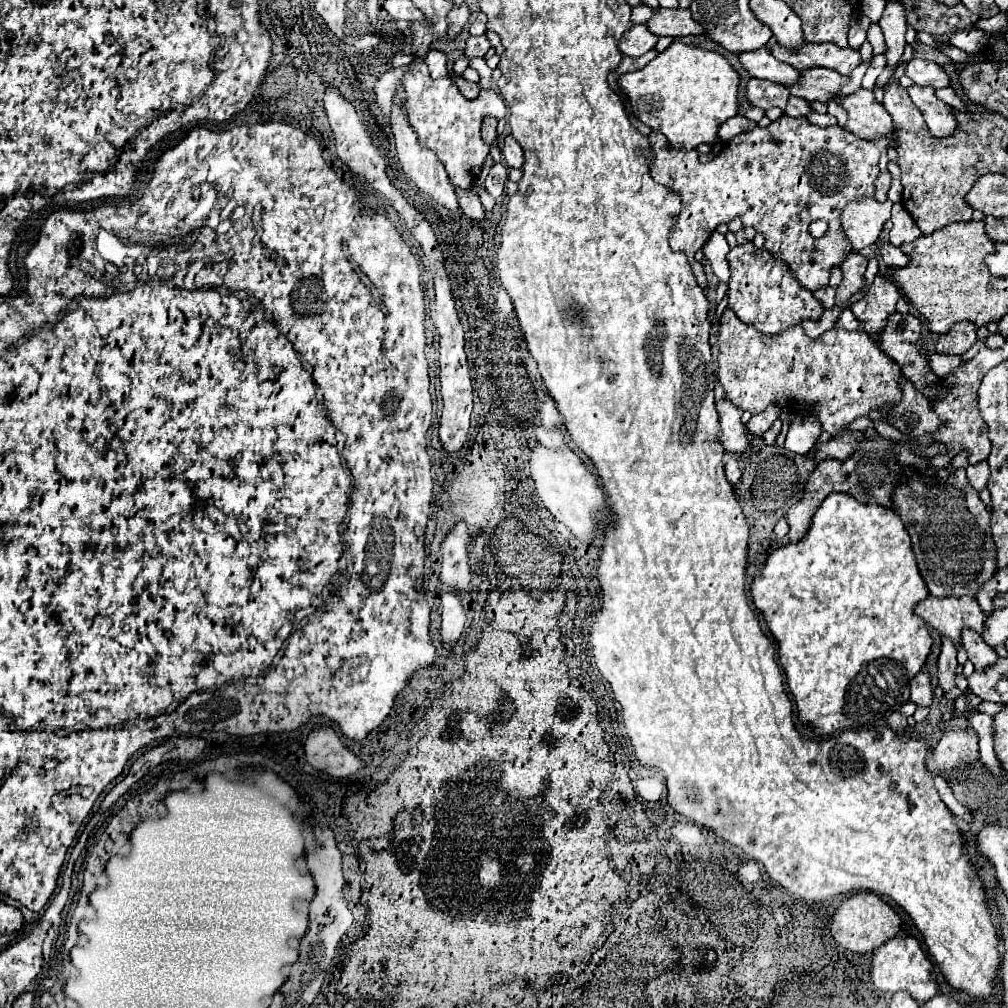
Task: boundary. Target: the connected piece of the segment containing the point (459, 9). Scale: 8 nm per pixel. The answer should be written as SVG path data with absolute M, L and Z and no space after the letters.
M466 3L454 5L452 11L450 11L450 15L446 17L448 19L448 35L450 37L456 37L462 31L464 23L468 21L468 17L470 17L470 9L468 9Z

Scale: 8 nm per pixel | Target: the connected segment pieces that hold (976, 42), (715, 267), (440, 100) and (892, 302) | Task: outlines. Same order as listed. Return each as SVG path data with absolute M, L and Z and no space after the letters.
M968 29L968 31L958 31L950 37L950 45L966 51L966 53L978 53L988 45L988 35L980 29Z
M714 231L710 235L710 239L706 241L706 245L702 247L702 251L704 251L704 257L710 261L714 275L720 281L728 281L730 271L728 271L728 263L726 263L726 253L730 251L730 247L726 243L726 237L720 235L718 231Z
M414 61L412 65L408 65L408 69L390 69L376 83L376 89L374 89L376 103L386 113L386 119L394 103L394 75L398 75L396 85L404 83L404 89L408 95L406 99L408 119L414 131L418 133L420 143L430 145L430 149L438 155L438 159L446 167L448 177L452 179L450 181L452 185L460 189L468 189L476 181L480 167L484 163L484 157L488 155L488 143L484 143L480 135L482 119L484 117L496 117L496 119L506 117L506 105L502 97L494 89L480 89L480 95L474 101L468 101L450 79L444 77L444 79L434 81L428 75L426 63Z
M878 273L864 299L854 303L850 309L856 315L856 319L862 323L862 329L876 339L882 333L882 327L886 327L888 317L896 311L898 299L900 295L894 283L882 279L882 275Z

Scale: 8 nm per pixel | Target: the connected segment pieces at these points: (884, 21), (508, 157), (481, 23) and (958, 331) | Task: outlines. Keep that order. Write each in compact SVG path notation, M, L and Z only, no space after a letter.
M888 1L886 11L880 19L880 27L886 39L886 59L888 65L894 67L898 63L898 59L902 57L904 51L904 33L906 33L906 17L904 17L904 7L900 1Z
M506 135L504 143L502 143L502 157L504 157L504 165L512 167L512 169L520 169L524 163L524 155L520 145L512 139L512 135Z
M476 13L476 17L470 21L468 33L470 33L470 37L476 37L476 35L484 35L484 31L486 31L486 15Z
M958 323L950 331L942 333L936 351L944 355L962 355L976 343L976 327L972 323Z

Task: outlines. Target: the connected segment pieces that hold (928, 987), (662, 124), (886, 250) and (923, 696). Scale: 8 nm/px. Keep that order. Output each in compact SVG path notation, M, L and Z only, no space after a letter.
M896 935L872 953L870 977L872 977L872 983L884 993L908 991L918 1003L926 1003L926 999L938 993L938 983L932 979L932 971L934 971L934 965L928 959L928 955L922 951L920 941L910 935Z
M672 43L666 51L658 53L644 69L620 75L618 85L626 93L632 113L650 129L660 131L668 139L668 145L672 149L696 149L700 143L712 143L716 139L720 123L736 115L738 81L738 73L720 53L704 51L684 43Z
M884 243L880 247L880 255L882 255L882 261L888 267L902 267L902 265L906 265L906 255L898 247L894 247L890 243Z
M920 671L910 681L910 701L916 703L916 707L928 707L932 703L932 685L928 673Z

